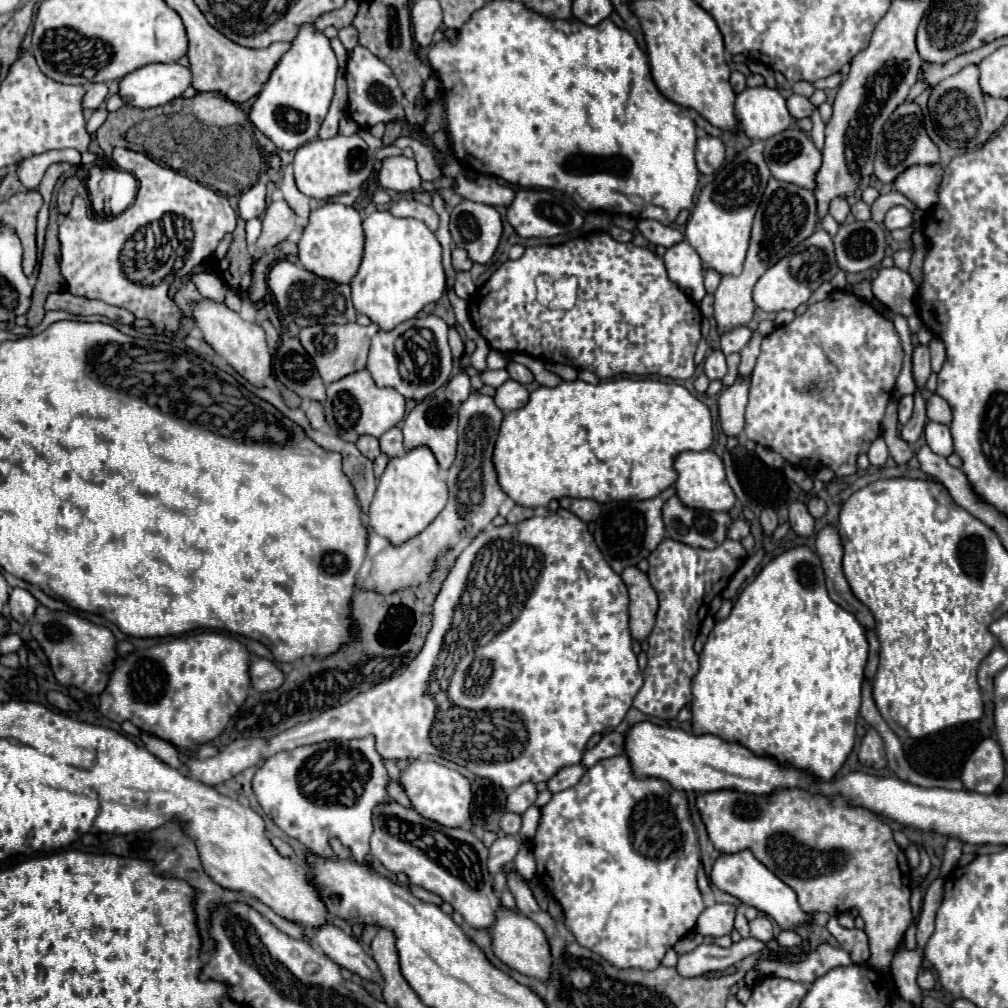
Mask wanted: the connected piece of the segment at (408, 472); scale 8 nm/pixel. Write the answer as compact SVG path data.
M416 447L404 457L390 459L384 475L378 481L378 489L368 513L368 525L374 533L386 537L394 547L400 547L408 539L422 533L438 517L446 501L448 489L440 477L436 457L432 451L428 451L428 447Z

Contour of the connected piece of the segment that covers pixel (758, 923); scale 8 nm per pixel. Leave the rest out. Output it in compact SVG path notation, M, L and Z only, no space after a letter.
M760 915L754 921L750 921L750 933L752 933L752 937L768 943L774 937L774 925L772 925L772 921L768 917Z

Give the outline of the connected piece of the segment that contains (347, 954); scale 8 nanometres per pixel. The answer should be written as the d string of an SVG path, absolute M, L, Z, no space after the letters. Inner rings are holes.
M328 923L316 931L314 941L320 945L320 949L340 967L350 969L352 973L360 975L362 979L370 983L382 983L382 973L372 957L364 953L360 943L346 935L340 927Z

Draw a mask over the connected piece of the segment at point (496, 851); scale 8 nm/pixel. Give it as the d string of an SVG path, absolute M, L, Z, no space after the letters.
M504 835L500 839L494 841L494 845L490 847L490 859L488 859L488 869L492 873L498 873L500 867L504 867L506 863L514 861L518 849L522 847L522 841L518 835Z

